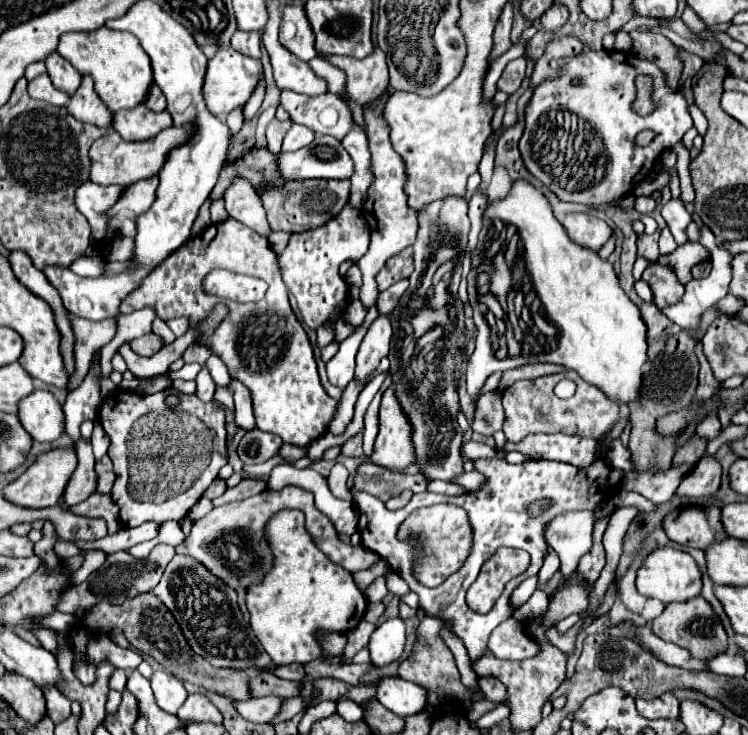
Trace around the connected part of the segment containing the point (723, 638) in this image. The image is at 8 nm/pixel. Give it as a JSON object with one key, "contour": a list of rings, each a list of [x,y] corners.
{"contour":[[[699,596],[693,598],[691,602],[673,602],[669,604],[661,616],[657,616],[651,624],[653,632],[665,640],[665,642],[673,642],[679,644],[687,650],[691,650],[691,654],[695,658],[709,658],[715,652],[723,652],[727,648],[727,634],[717,618],[717,614],[713,612],[713,608]]]}

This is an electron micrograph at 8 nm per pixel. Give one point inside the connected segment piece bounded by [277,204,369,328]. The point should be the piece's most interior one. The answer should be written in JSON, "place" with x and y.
{"place":[309,265]}

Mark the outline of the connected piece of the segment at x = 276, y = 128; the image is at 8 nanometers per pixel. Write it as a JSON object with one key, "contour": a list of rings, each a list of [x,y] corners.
{"contour":[[[273,120],[267,128],[267,148],[271,152],[281,152],[281,142],[283,142],[283,134],[287,134],[287,130],[291,128],[291,120],[287,122],[279,122],[279,120]]]}

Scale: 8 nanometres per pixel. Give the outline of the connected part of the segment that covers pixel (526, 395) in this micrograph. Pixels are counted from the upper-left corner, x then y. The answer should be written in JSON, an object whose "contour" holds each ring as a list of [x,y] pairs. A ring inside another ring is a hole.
{"contour":[[[563,370],[551,376],[541,376],[535,378],[533,382],[525,382],[525,380],[515,382],[503,392],[503,410],[505,410],[503,432],[509,442],[521,442],[529,432],[531,434],[563,432],[563,434],[577,434],[577,436],[589,436],[601,440],[619,418],[619,404],[611,402],[611,398],[607,398],[607,394],[603,394],[597,386],[583,382],[583,378],[579,378],[579,374],[571,370]],[[563,378],[571,378],[577,384],[577,392],[569,400],[559,400],[553,394],[555,384]]]}

